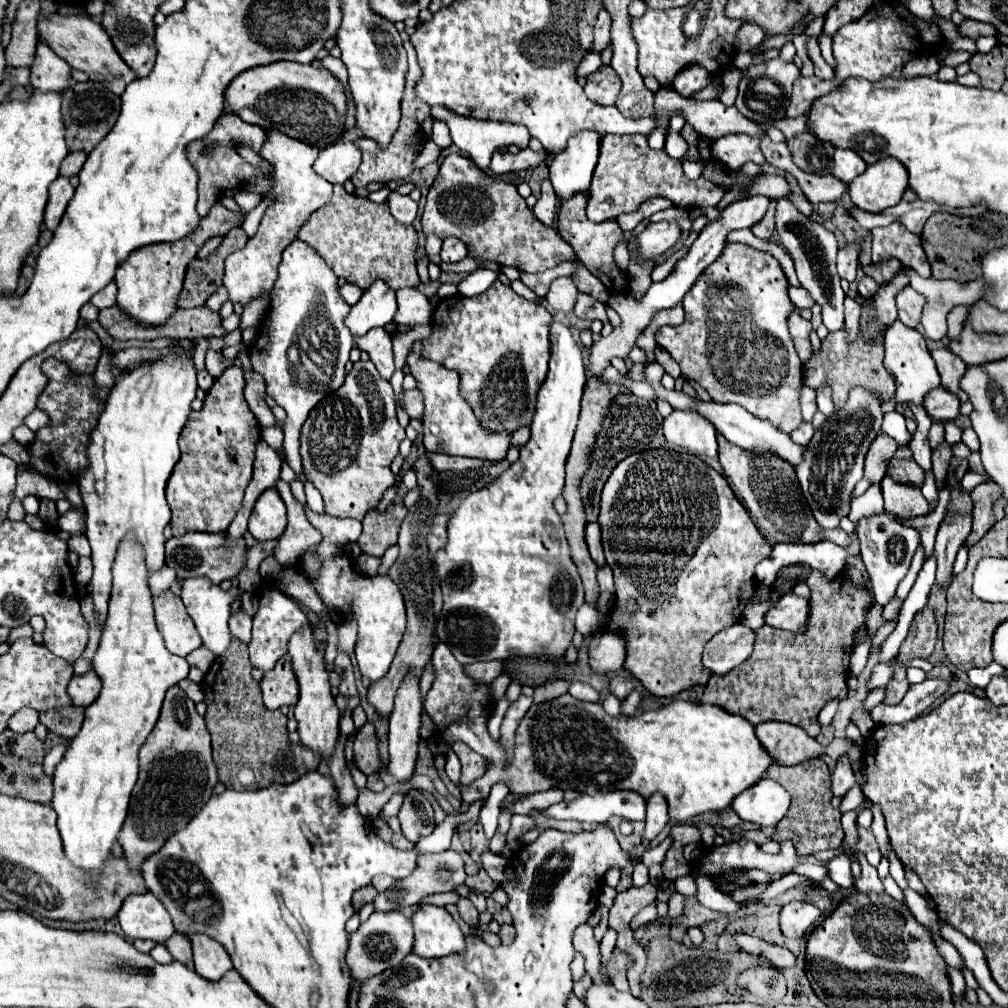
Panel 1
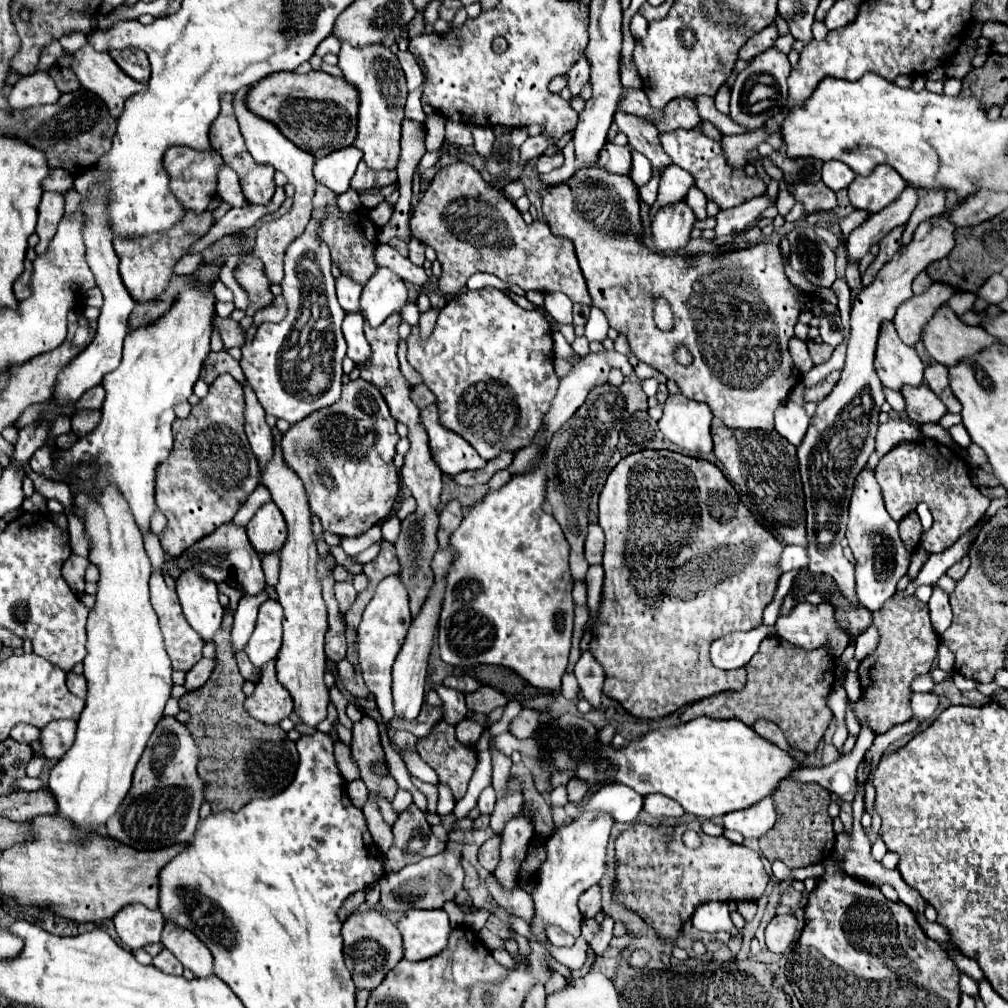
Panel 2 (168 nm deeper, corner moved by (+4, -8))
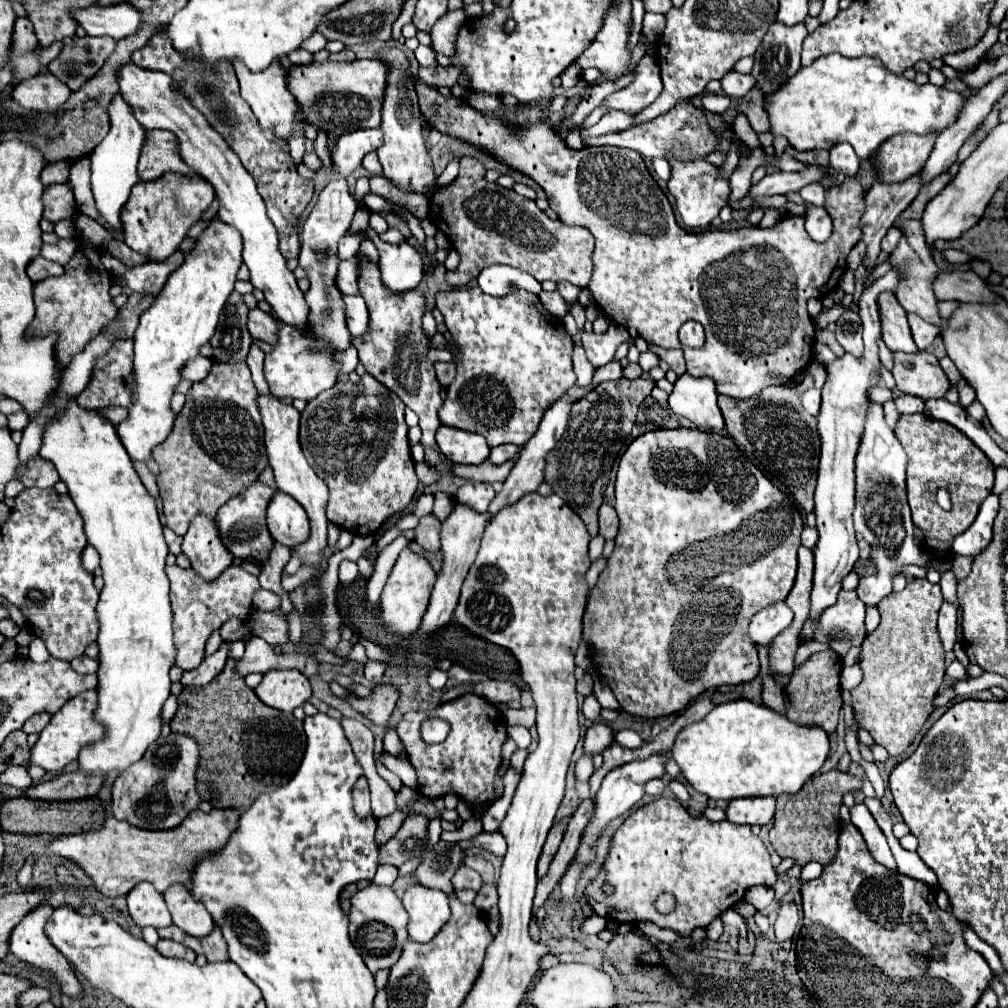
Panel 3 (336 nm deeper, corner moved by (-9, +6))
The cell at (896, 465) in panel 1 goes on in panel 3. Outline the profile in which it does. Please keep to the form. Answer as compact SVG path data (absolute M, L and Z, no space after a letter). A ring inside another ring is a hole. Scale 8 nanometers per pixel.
M927 414L901 416L895 426L895 436L907 454L907 498L913 524L923 530L925 548L945 560L951 552L953 538L973 524L981 502L991 494L995 468L965 434L959 434L951 424L939 422ZM939 488L945 488L951 496L953 508L949 512L943 512L935 502Z

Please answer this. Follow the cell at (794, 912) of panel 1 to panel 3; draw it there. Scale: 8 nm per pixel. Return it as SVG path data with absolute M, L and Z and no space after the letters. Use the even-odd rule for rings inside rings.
M781 904L779 916L775 920L775 936L777 940L791 940L799 922L799 910L795 904Z

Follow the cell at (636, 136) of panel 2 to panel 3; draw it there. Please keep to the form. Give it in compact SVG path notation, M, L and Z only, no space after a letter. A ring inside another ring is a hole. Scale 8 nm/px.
M675 152L667 154L669 166L671 166L671 178L667 182L669 192L675 196L677 212L681 216L681 222L687 230L707 228L709 222L719 214L719 210L727 204L729 198L729 182L719 176L717 166L711 166L705 160L681 160L675 156Z

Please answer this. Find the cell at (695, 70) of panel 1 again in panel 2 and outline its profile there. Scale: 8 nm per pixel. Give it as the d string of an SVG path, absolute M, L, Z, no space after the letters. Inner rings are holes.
M670 100L670 104L666 104L664 116L656 124L656 128L658 128L658 132L664 134L664 132L674 132L678 128L692 130L692 128L700 126L700 122L702 122L702 118L698 116L694 100Z

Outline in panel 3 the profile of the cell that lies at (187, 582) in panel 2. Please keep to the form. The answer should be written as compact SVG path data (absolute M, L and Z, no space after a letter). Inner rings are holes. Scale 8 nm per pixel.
M203 514L195 516L189 532L183 536L183 554L191 560L191 568L205 580L213 582L233 562L233 556L221 544L217 524Z

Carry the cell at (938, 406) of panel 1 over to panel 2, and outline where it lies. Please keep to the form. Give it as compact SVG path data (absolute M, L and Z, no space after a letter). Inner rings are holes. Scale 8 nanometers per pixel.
M928 384L920 386L904 386L900 392L906 400L906 416L916 424L938 422L948 410L942 400L928 388Z

